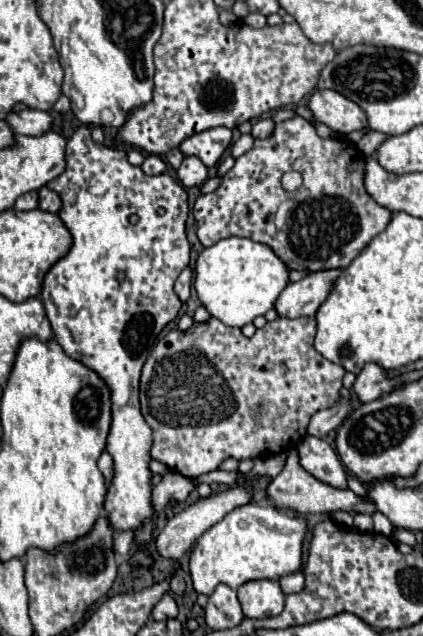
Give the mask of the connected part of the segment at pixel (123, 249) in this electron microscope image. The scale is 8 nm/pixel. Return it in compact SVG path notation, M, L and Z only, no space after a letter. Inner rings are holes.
M81 125L81 127L73 133L73 137L69 139L69 143L67 143L67 157L65 157L65 159L67 159L67 169L65 169L65 173L59 175L57 179L49 181L47 187L49 187L51 191L55 191L55 193L61 197L63 207L61 207L61 211L59 211L57 215L61 217L61 221L65 223L65 227L69 229L69 233L71 233L71 237L73 237L73 245L71 245L71 249L69 249L69 253L67 253L65 257L61 257L61 259L47 271L47 275L45 275L45 279L43 279L41 301L43 301L43 305L45 305L45 313L47 313L47 319L49 319L51 327L53 327L55 339L57 339L57 343L63 347L63 351L65 351L71 359L77 359L77 361L81 361L83 365L87 365L89 369L97 371L99 377L101 377L101 379L107 383L107 387L111 389L113 425L111 425L111 433L109 433L109 439L107 439L107 451L113 455L113 461L115 461L115 477L113 477L113 481L111 481L111 485L109 485L109 493L107 493L107 499L105 499L105 511L107 511L107 517L109 517L109 523L111 523L113 529L121 529L121 531L135 529L135 531L137 531L135 541L137 541L137 543L147 543L147 541L151 539L151 533L153 533L153 521L151 521L151 515L153 515L153 507L151 507L151 471L149 471L149 467L147 467L147 465L149 465L149 459L151 459L151 457L149 457L149 449L151 449L151 429L149 429L149 425L143 421L143 415L141 415L141 411L139 411L139 375L141 375L143 363L145 363L145 359L147 359L147 355L149 355L149 349L153 349L153 345L155 345L157 335L161 333L161 329L163 329L167 323L171 323L171 321L177 317L177 313L179 313L179 309L181 309L181 305L183 305L183 303L179 301L179 297L175 295L175 291L173 291L173 283L175 283L175 279L179 277L179 273L189 265L189 251L191 251L191 249L189 249L189 241L187 241L187 235L185 235L185 227L181 227L183 221L187 219L187 213L189 213L189 209L187 209L187 193L183 191L183 187L181 187L175 179L171 179L169 173L161 173L161 175L149 177L149 175L145 175L145 173L141 171L141 167L135 167L135 165L131 165L131 163L127 161L127 153L125 153L123 149L117 149L117 147L111 147L111 145L97 145L97 143L93 143L93 139L91 139L91 129L89 129L87 125ZM159 207L165 209L163 215L157 213ZM131 213L139 213L139 223L137 223L137 225L131 225L131 223L129 223L129 215L131 215ZM115 271L125 271L125 281L123 281L123 283L115 281Z

